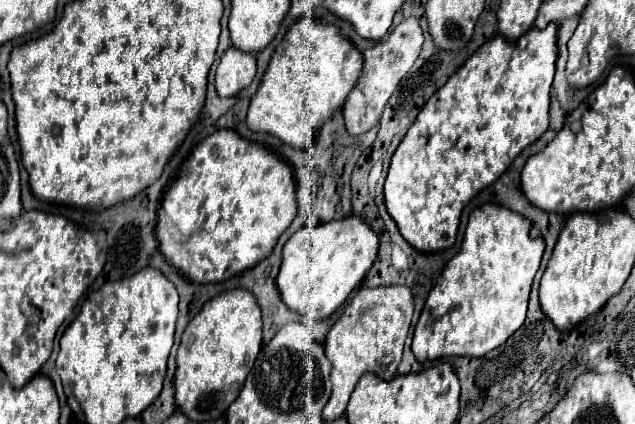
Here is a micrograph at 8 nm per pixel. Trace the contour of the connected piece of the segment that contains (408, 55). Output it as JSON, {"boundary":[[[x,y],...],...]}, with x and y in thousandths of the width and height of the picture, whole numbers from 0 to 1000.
{"boundary":[[[646,38],[646,42],[633,47],[598,99],[592,99],[580,118],[573,118],[570,175],[567,175],[557,212],[548,222],[545,245],[539,255],[542,292],[545,292],[545,307],[548,307],[551,321],[576,316],[583,302],[589,302],[595,292],[595,278],[602,274],[602,264],[605,264],[617,217],[624,212],[627,193],[636,184],[636,175],[655,146],[655,137],[658,137],[658,127],[665,118],[665,99],[668,99],[668,80],[665,80],[665,66],[661,66],[661,47]]]}

